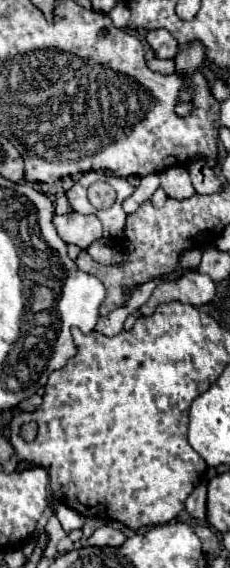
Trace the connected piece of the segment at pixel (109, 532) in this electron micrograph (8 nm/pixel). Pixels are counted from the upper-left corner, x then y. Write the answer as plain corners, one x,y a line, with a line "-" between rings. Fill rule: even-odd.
105,525
105,527
99,527
87,541
89,541
89,545
95,545
95,547
105,547
105,545
121,547
125,543
125,539
127,539
127,535
123,531

